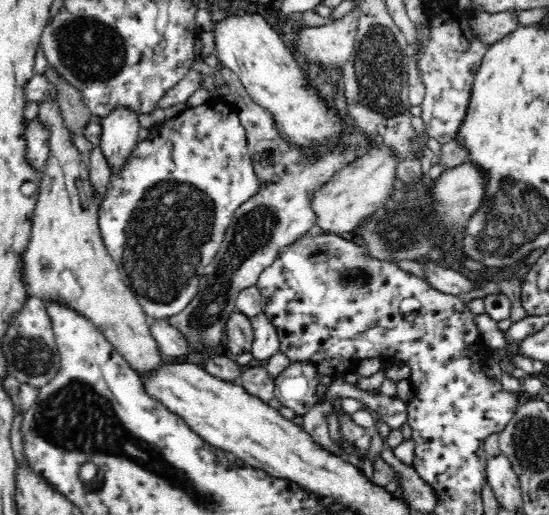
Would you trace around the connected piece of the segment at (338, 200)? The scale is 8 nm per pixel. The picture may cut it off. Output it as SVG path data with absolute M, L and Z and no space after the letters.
M374 148L370 152L336 172L332 179L315 193L315 198L311 201L316 212L316 228L313 232L338 235L343 232L352 233L379 207L388 205L393 195L396 159L385 148Z

